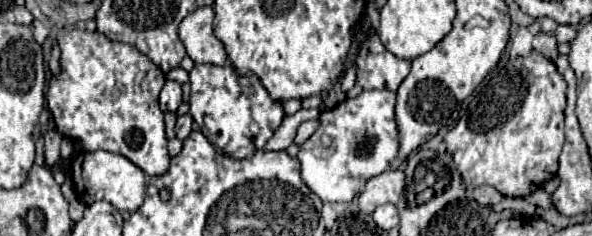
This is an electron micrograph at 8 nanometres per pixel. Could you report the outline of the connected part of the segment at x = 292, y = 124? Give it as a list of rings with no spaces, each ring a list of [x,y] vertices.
[[[299,109],[295,115],[285,117],[283,123],[279,125],[279,129],[273,133],[273,137],[267,141],[267,145],[263,149],[265,151],[283,151],[283,149],[287,149],[293,143],[293,139],[295,139],[297,127],[303,121],[317,119],[317,117],[319,117],[319,111],[317,109]]]

